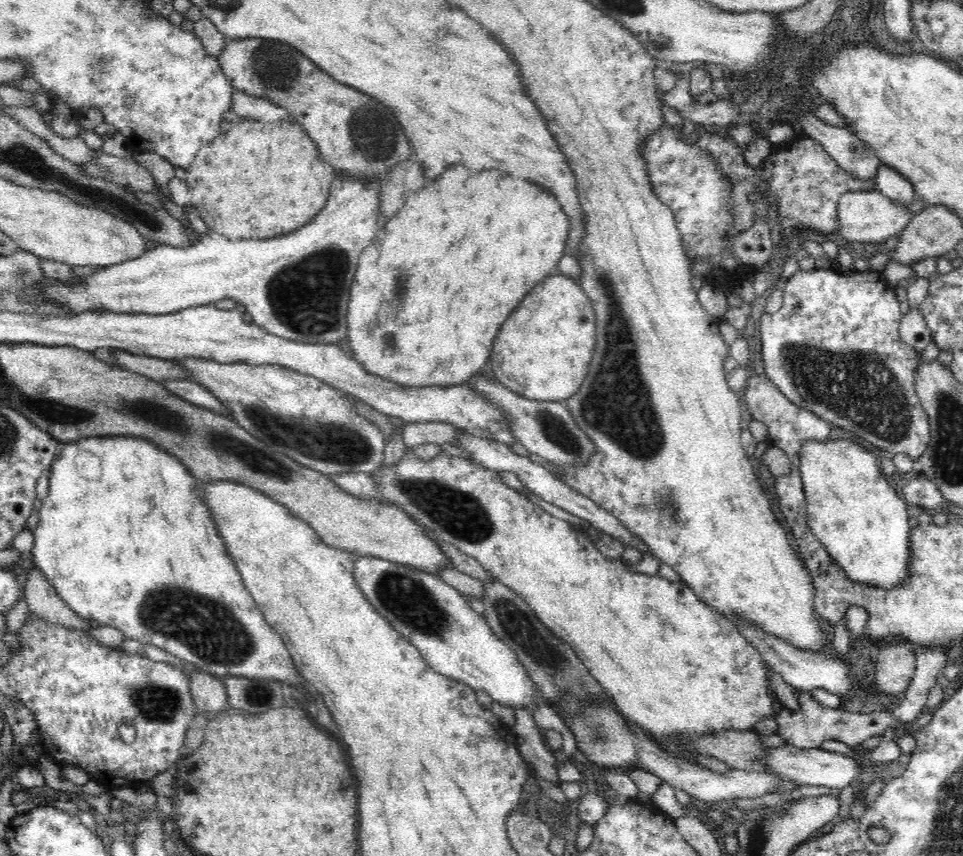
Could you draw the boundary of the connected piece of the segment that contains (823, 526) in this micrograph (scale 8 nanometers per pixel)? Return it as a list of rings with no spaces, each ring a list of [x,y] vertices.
[[[840,437],[824,442],[810,439],[800,447],[800,470],[806,500],[808,526],[820,540],[828,555],[846,572],[846,578],[889,589],[901,585],[908,577],[910,525],[904,499],[896,495],[886,481],[878,457],[858,443]]]

